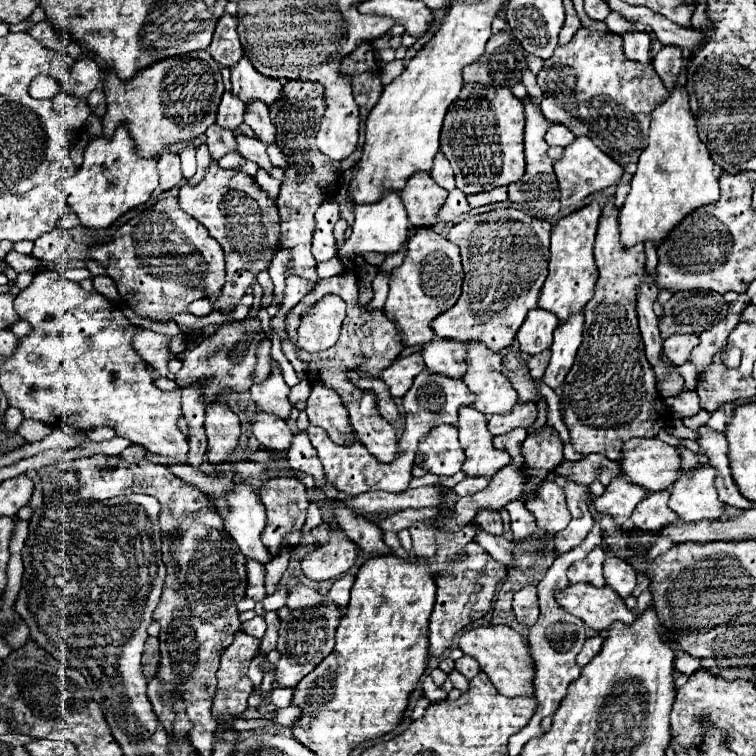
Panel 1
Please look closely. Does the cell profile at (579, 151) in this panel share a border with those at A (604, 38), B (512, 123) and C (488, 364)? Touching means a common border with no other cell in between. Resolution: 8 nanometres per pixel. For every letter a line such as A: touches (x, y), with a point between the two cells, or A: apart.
A: touches (601, 150)
B: apart
C: apart

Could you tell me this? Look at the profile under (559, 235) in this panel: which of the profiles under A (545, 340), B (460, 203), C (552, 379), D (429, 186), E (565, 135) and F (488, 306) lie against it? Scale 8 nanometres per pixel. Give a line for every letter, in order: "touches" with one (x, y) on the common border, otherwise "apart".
A: touches (549, 311)
B: apart
C: touches (569, 316)
D: apart
E: apart
F: touches (547, 265)

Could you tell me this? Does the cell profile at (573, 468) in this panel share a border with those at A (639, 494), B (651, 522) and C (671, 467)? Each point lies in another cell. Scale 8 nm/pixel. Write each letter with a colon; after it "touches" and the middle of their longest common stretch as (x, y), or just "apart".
A: touches (613, 480)
B: apart
C: touches (620, 468)

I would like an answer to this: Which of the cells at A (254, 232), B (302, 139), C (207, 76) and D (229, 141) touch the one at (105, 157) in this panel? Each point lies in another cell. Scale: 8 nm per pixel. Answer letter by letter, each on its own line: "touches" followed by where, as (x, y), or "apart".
A: apart
B: apart
C: touches (131, 139)
D: apart

